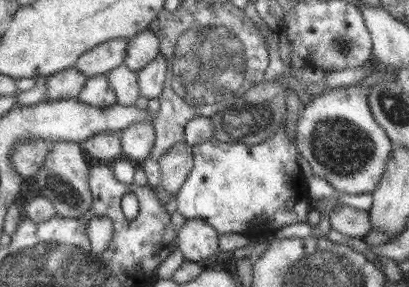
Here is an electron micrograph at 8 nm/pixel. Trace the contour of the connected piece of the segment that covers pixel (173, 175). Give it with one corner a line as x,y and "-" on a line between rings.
185,141
178,142
159,159
158,164
161,168
161,186
169,193
176,194
194,164
192,146

